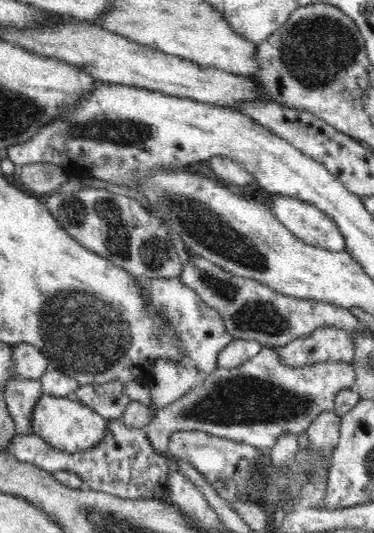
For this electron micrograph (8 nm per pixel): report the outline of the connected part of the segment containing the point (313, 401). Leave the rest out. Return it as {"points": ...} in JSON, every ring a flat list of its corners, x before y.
{"points":[[263,346,261,352,239,367,217,368,206,377,202,384,197,384,192,393,187,392,177,401,157,408,145,429,155,452,168,454,169,437,175,431,203,431,223,439,252,445,268,453,283,433,292,433,297,436,305,433,315,418,319,417,319,413,334,409,334,401,339,392,355,386,356,373,351,362,323,361,323,363,311,363,303,367,285,367,279,361,279,349,281,348]]}

